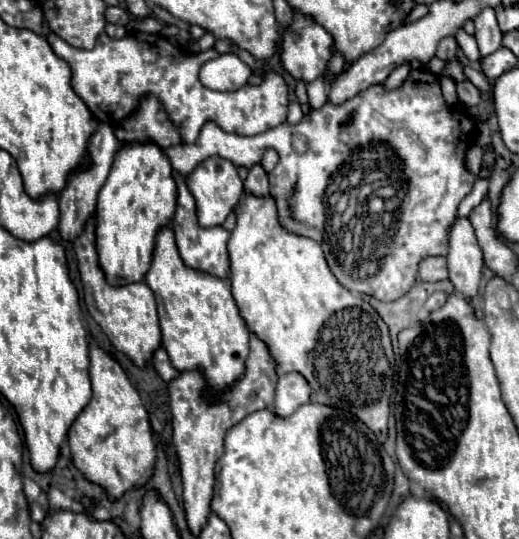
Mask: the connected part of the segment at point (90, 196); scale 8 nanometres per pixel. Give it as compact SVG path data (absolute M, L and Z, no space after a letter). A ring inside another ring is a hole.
M101 123L95 133L89 137L89 145L87 145L87 157L89 163L79 167L77 171L73 171L67 179L65 189L59 193L59 207L61 207L61 219L59 219L59 233L63 239L73 241L75 235L79 235L79 231L83 231L83 219L87 219L87 215L91 215L91 211L95 211L95 203L97 203L97 193L103 187L103 183L107 181L109 175L109 167L113 163L115 151L119 151L121 141L115 137L111 125Z

